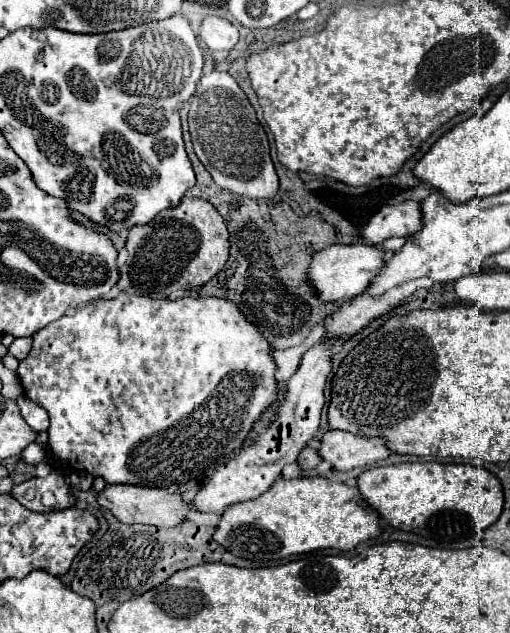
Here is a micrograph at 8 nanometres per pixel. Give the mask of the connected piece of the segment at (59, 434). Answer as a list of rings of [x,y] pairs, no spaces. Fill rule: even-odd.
[[[120,294],[112,300],[98,300],[94,304],[86,304],[84,308],[66,314],[48,326],[40,328],[32,336],[32,350],[30,354],[20,362],[18,376],[24,388],[24,394],[42,406],[50,414],[50,434],[48,434],[48,448],[64,462],[68,468],[76,472],[86,472],[96,476],[102,476],[106,484],[132,484],[132,486],[150,486],[150,488],[166,488],[174,490],[176,480],[180,480],[180,486],[186,482],[200,482],[206,474],[206,470],[216,468],[222,464],[228,456],[232,456],[236,450],[242,448],[244,440],[252,432],[252,424],[268,410],[270,404],[278,400],[278,380],[274,378],[276,366],[272,358],[272,346],[264,338],[258,326],[248,322],[246,314],[236,302],[230,302],[226,298],[150,298],[150,296],[136,296],[136,294]]]

